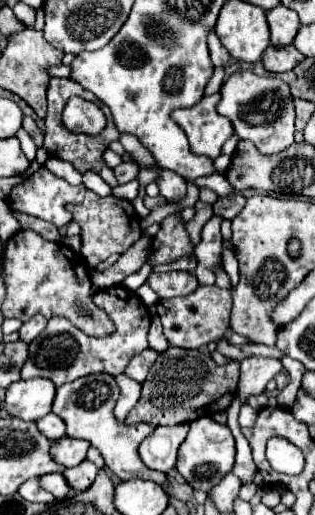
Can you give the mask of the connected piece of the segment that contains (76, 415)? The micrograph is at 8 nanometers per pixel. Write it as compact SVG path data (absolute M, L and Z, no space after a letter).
M94 373L88 377L80 377L72 383L64 383L58 387L56 391L56 399L52 405L52 413L56 413L58 417L62 417L66 421L66 435L74 437L74 439L86 439L90 441L94 447L100 449L106 467L120 479L132 479L132 477L140 477L140 479L150 479L156 483L164 483L166 475L148 469L138 455L136 445L140 445L140 441L144 437L148 437L154 429L150 425L138 423L134 427L128 425L120 425L114 419L114 405L120 397L120 387L116 385L116 379L108 373Z

